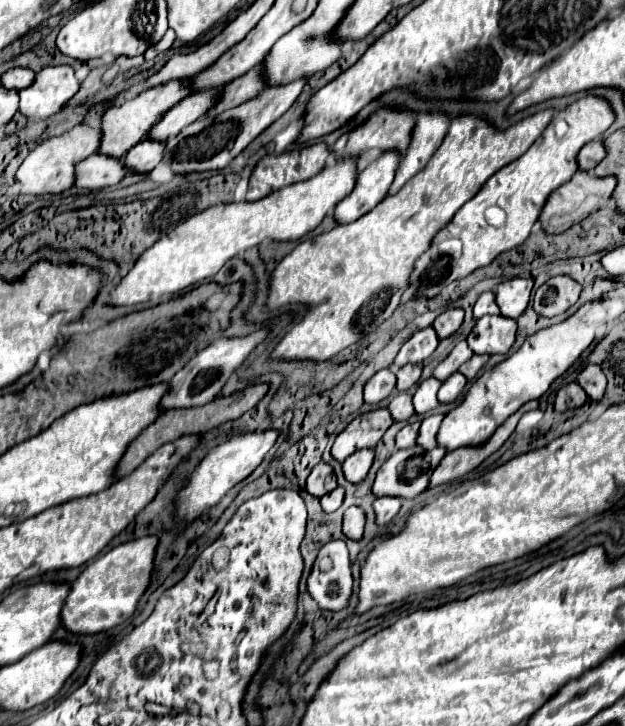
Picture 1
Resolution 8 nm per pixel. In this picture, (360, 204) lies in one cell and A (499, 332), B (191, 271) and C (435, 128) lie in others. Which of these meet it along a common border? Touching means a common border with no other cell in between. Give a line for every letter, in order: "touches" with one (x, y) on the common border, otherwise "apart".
A: apart
B: touches (347, 194)
C: touches (394, 175)

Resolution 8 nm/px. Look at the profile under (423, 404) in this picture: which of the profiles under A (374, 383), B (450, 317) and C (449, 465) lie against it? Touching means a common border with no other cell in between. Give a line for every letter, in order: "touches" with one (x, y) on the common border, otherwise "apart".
A: apart
B: apart
C: apart

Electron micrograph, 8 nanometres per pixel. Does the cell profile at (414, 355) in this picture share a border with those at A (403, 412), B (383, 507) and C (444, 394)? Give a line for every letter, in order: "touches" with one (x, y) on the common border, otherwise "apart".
A: apart
B: apart
C: apart

